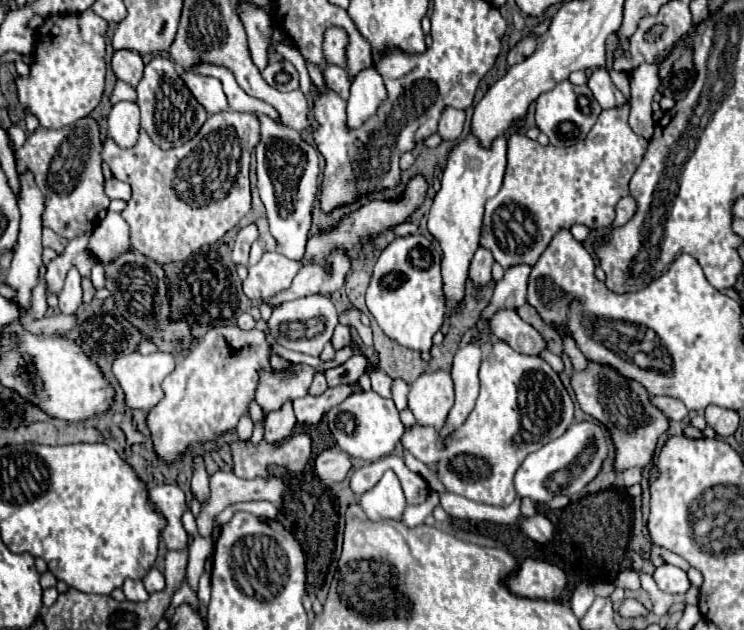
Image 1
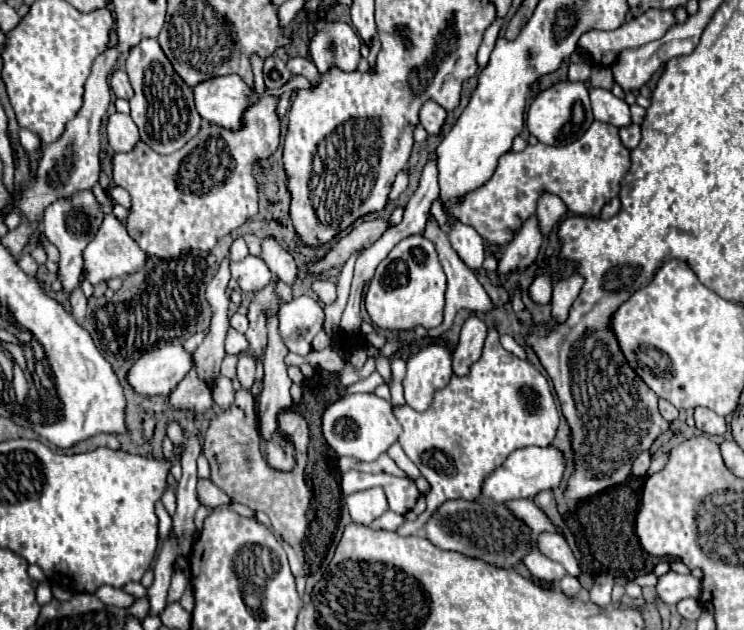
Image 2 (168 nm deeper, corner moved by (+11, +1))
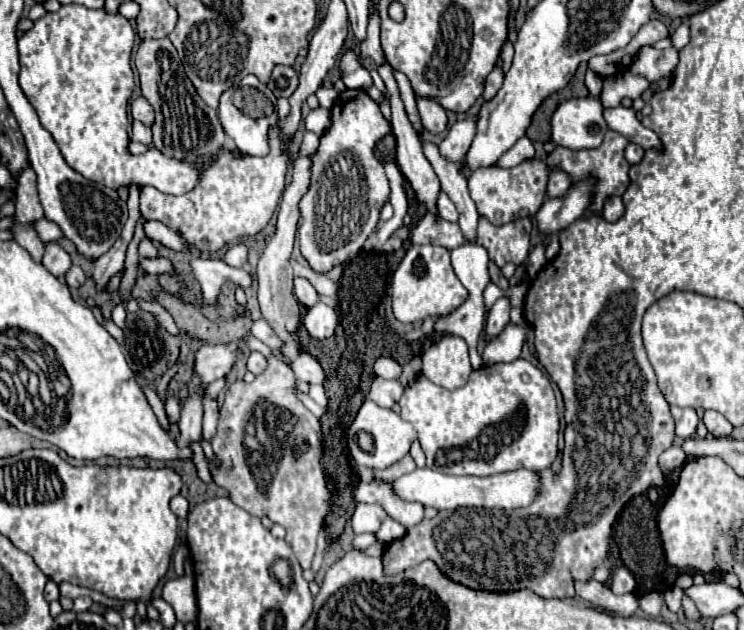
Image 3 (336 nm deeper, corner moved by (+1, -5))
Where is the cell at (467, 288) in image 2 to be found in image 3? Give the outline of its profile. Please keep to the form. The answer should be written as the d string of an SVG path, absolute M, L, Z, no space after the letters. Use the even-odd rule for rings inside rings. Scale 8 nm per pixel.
M386 63L382 67L378 67L378 73L380 77L384 79L388 91L390 91L390 107L392 107L392 127L394 127L394 137L396 137L396 163L402 171L402 175L410 181L412 189L416 191L416 197L428 207L428 211L436 213L434 209L434 201L438 197L438 191L440 191L440 185L438 185L438 177L434 177L434 169L430 169L430 161L426 161L424 153L422 153L422 145L418 145L418 135L414 133L414 127L412 123L408 121L406 117L406 111L404 111L404 103L400 99L400 93L398 93L398 85L392 77L392 67Z

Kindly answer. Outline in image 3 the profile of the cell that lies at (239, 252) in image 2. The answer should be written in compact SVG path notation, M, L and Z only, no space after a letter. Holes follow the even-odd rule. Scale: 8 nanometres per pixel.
M236 243L236 245L230 245L226 255L222 257L228 265L232 267L244 267L246 265L246 259L248 259L248 249L242 245L242 243Z

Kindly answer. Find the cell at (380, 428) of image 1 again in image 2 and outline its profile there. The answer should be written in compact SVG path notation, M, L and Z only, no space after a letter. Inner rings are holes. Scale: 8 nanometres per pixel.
M356 393L344 395L326 407L322 415L322 433L336 455L348 455L358 461L374 461L398 439L400 423L396 421L386 399L380 399L372 393Z

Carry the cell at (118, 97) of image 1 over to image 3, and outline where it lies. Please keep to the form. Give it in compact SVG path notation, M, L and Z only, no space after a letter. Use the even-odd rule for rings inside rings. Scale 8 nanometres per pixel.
M134 121L132 123L132 141L140 141L150 147L152 145L152 131L146 125L142 125L140 121Z

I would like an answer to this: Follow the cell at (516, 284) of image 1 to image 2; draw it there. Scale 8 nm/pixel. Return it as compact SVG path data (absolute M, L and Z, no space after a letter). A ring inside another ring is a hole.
M532 217L528 219L528 223L524 223L524 227L516 233L516 239L512 239L512 243L500 255L498 271L496 271L498 277L504 277L514 269L518 271L528 269L536 261L540 245L542 245L542 235L536 217Z

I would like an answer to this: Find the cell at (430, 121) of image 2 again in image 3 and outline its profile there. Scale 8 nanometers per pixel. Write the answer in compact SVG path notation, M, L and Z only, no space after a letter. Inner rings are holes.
M416 97L416 103L418 103L418 115L424 129L428 129L430 133L442 133L448 123L446 111L436 101L424 97Z

